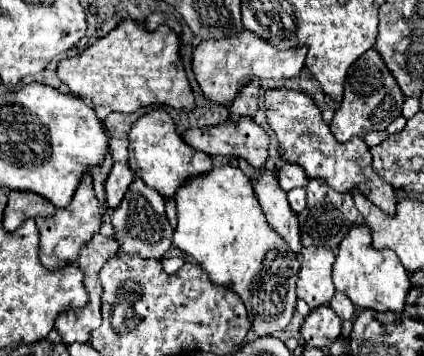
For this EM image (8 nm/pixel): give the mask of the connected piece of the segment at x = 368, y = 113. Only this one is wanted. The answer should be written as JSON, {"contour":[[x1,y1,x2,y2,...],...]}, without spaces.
{"contour":[[371,48,351,64,345,80,343,100,335,110,335,116,329,128,339,142,347,142,351,136,363,136,367,132,385,130,389,122,401,114,403,100,405,96,397,86,397,80,393,78,393,74,389,72,389,68,385,66,381,54,377,54,377,50]]}

